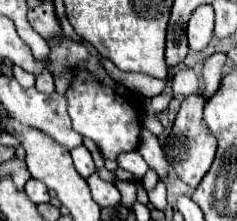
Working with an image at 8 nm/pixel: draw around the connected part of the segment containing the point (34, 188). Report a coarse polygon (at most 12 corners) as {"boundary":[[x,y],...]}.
{"boundary":[[30,179],[24,191],[34,203],[50,201],[48,187]]}

